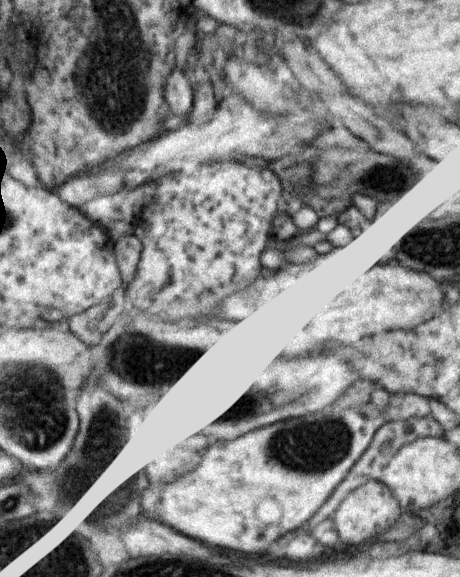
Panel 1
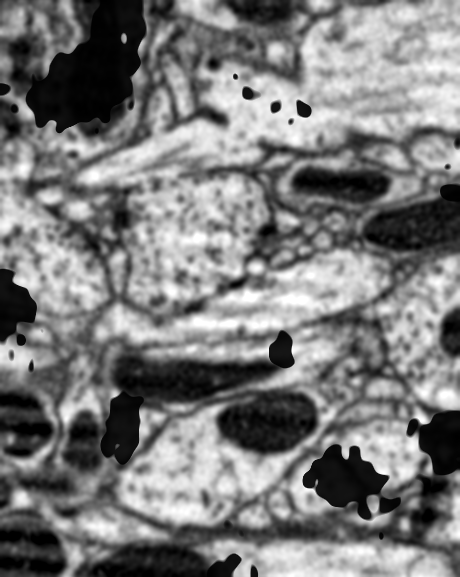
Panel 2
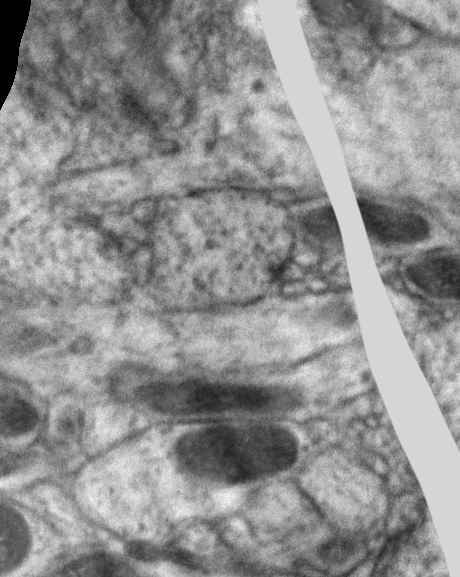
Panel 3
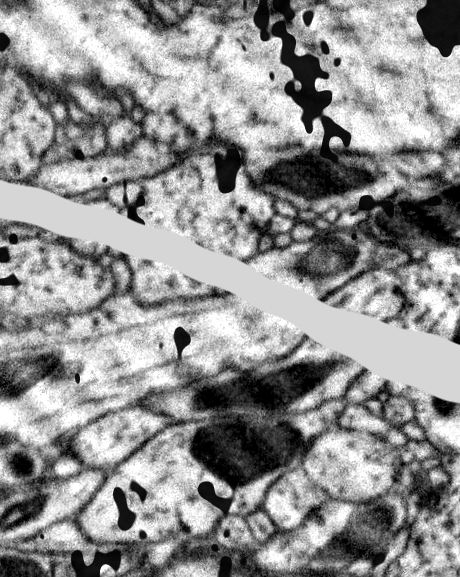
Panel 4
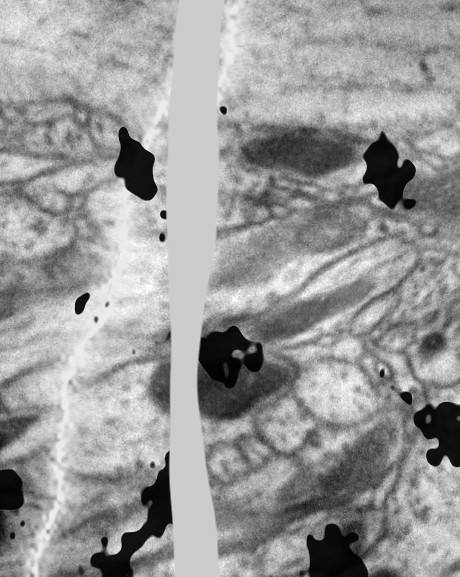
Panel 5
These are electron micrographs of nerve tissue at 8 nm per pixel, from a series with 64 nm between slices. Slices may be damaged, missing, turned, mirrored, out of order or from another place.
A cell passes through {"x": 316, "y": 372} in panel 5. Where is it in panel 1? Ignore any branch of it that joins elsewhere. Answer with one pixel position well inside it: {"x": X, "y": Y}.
{"x": 424, "y": 472}

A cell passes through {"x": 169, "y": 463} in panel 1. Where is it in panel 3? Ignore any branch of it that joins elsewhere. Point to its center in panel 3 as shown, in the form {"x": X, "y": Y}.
{"x": 105, "y": 425}

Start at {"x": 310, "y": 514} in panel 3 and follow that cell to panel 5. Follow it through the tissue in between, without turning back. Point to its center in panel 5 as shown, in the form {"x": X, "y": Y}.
{"x": 287, "y": 427}

